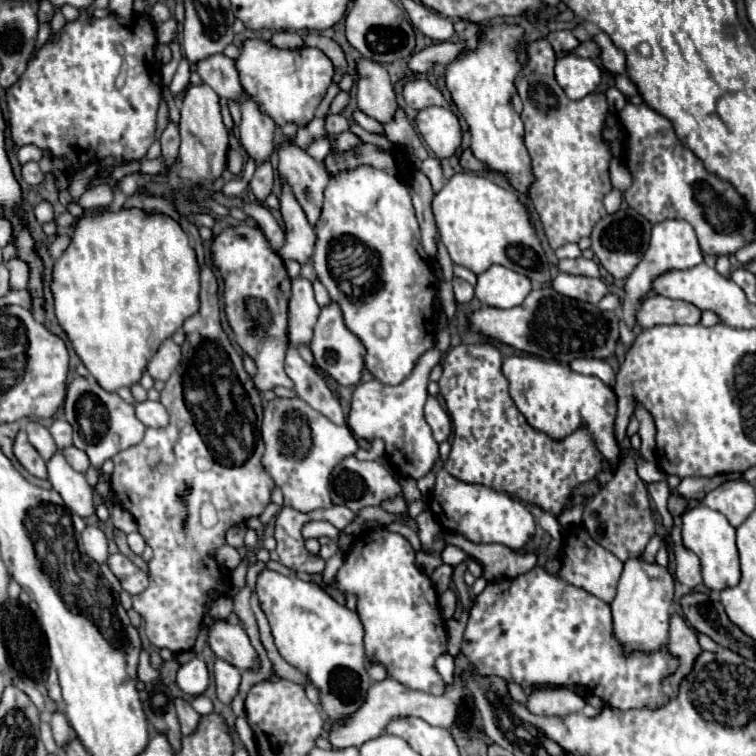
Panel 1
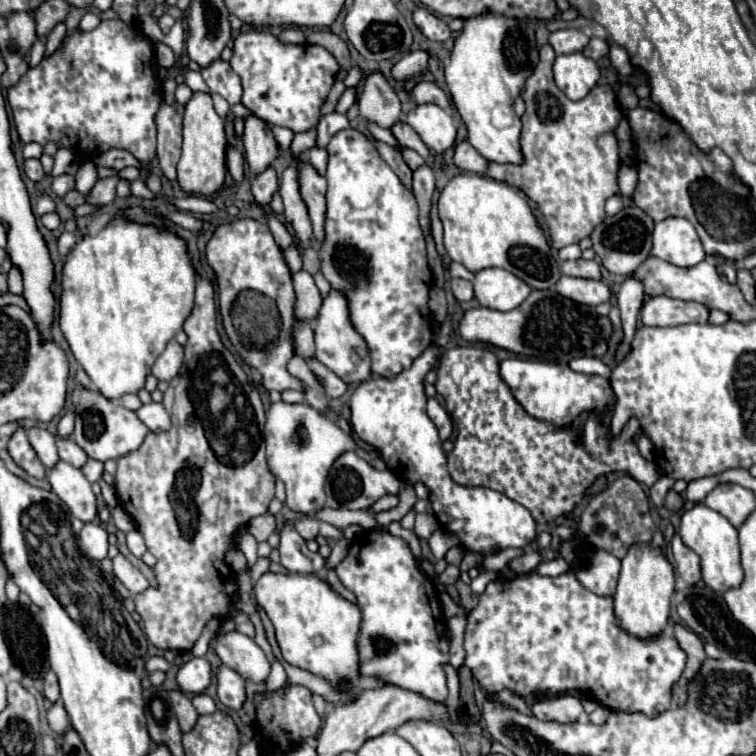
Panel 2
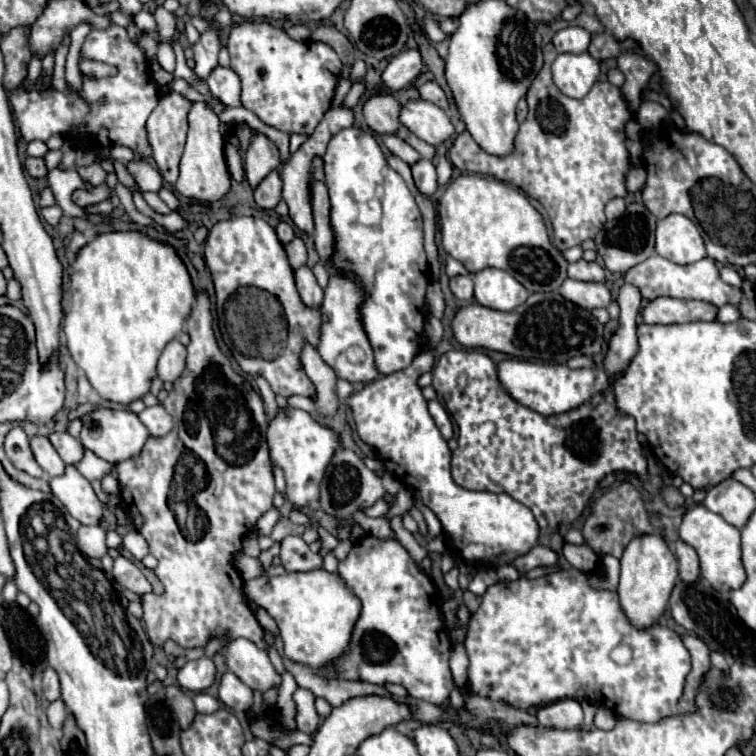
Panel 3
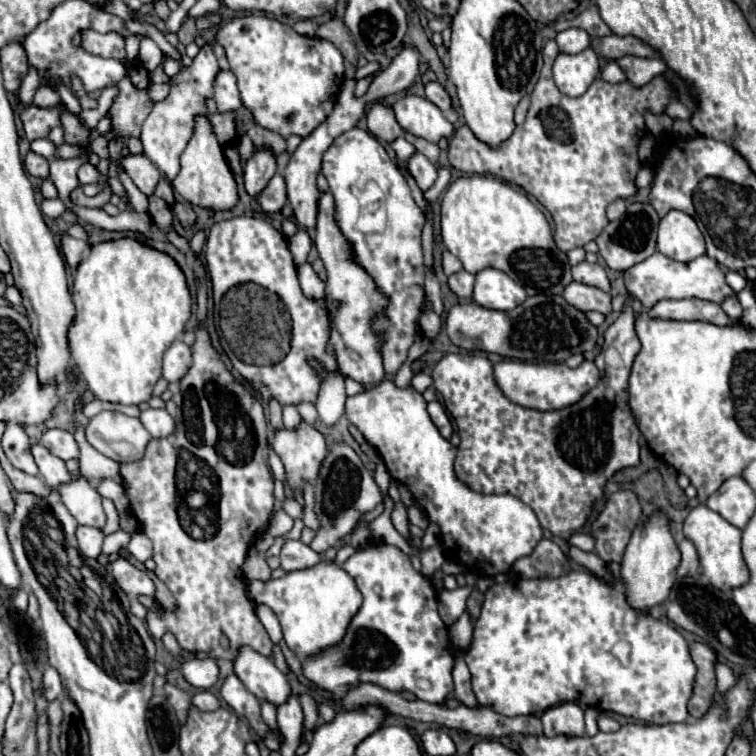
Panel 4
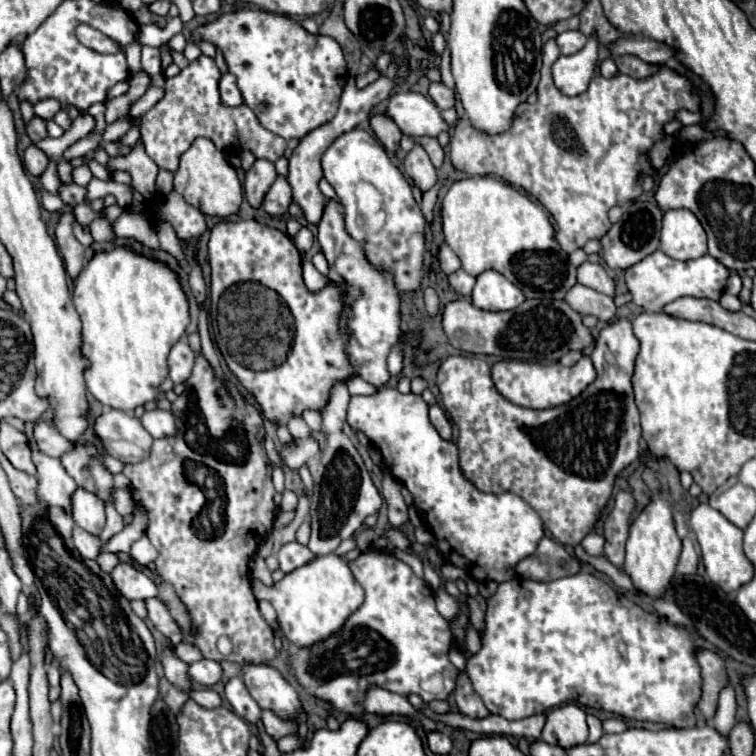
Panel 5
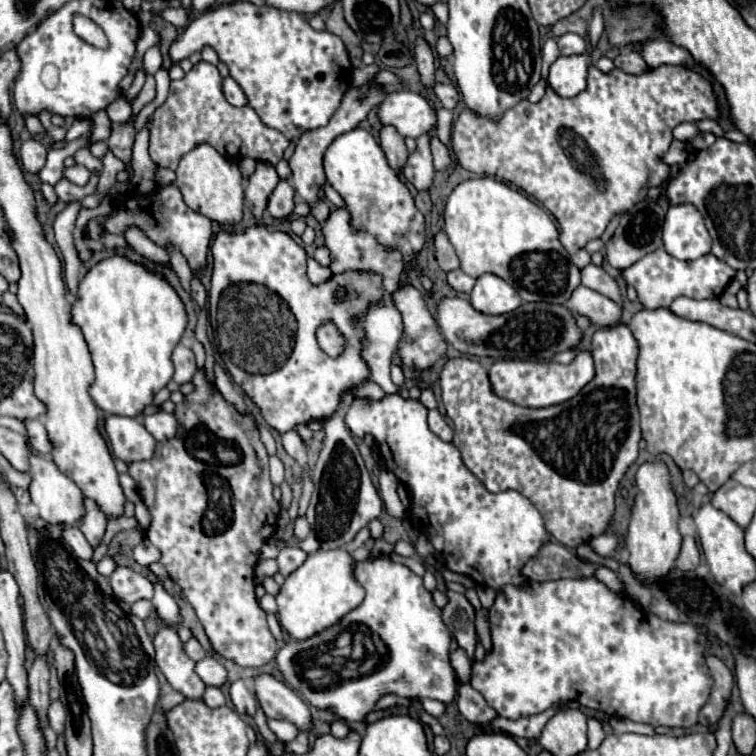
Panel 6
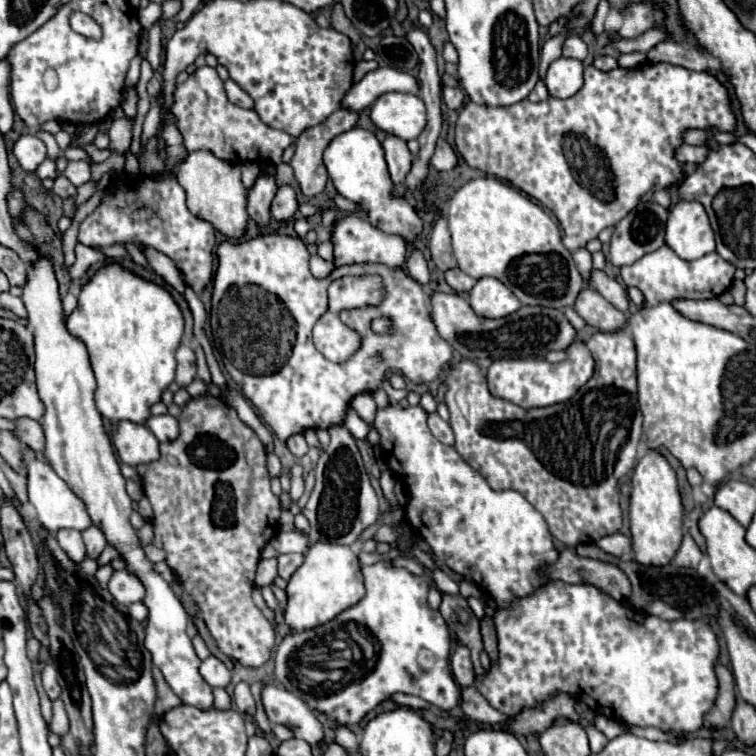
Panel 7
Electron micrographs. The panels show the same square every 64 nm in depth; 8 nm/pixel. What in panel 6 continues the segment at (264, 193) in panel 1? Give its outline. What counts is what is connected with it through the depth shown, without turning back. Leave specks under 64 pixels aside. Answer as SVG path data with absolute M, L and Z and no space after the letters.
M280 180L268 200L268 212L274 218L286 218L292 214L292 210L294 210L294 188L286 180Z

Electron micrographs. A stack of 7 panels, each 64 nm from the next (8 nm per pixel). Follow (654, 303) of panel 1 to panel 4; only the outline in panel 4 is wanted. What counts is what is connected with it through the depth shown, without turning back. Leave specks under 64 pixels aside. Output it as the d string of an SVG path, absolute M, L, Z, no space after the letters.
M662 300L650 312L652 318L666 318L666 320L704 320L716 326L736 326L744 324L742 320L730 320L724 310L708 300Z

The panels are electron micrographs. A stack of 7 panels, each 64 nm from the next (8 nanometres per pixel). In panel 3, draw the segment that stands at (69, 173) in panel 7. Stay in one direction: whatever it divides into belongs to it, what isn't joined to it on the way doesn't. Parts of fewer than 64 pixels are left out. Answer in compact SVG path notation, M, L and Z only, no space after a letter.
M94 162L94 164L90 164L90 166L82 166L82 168L78 168L78 172L80 172L80 178L82 178L84 182L92 184L92 186L102 184L104 178L106 178L106 172L100 168L98 162Z

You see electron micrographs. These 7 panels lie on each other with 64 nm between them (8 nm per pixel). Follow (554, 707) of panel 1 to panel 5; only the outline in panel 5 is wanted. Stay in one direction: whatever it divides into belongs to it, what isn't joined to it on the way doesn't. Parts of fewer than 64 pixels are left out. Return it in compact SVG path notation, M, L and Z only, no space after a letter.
M564 704L548 712L542 740L562 748L574 748L588 740L586 712L576 704Z

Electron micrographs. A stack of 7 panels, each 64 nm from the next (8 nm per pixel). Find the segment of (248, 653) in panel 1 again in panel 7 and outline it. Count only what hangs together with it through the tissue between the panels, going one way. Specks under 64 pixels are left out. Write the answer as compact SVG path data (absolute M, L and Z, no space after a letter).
M264 686L262 702L272 724L282 724L292 730L294 738L306 740L310 746L324 744L324 728L314 712L292 692L276 686Z

